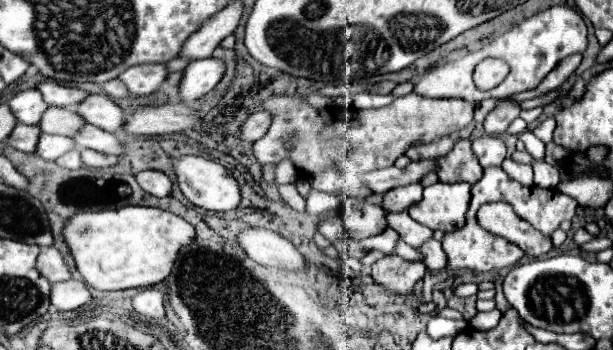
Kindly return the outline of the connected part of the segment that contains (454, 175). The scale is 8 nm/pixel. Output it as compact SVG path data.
M458 138L454 148L446 156L436 158L436 174L442 182L476 184L476 178L482 176L482 168L472 154L470 140Z

